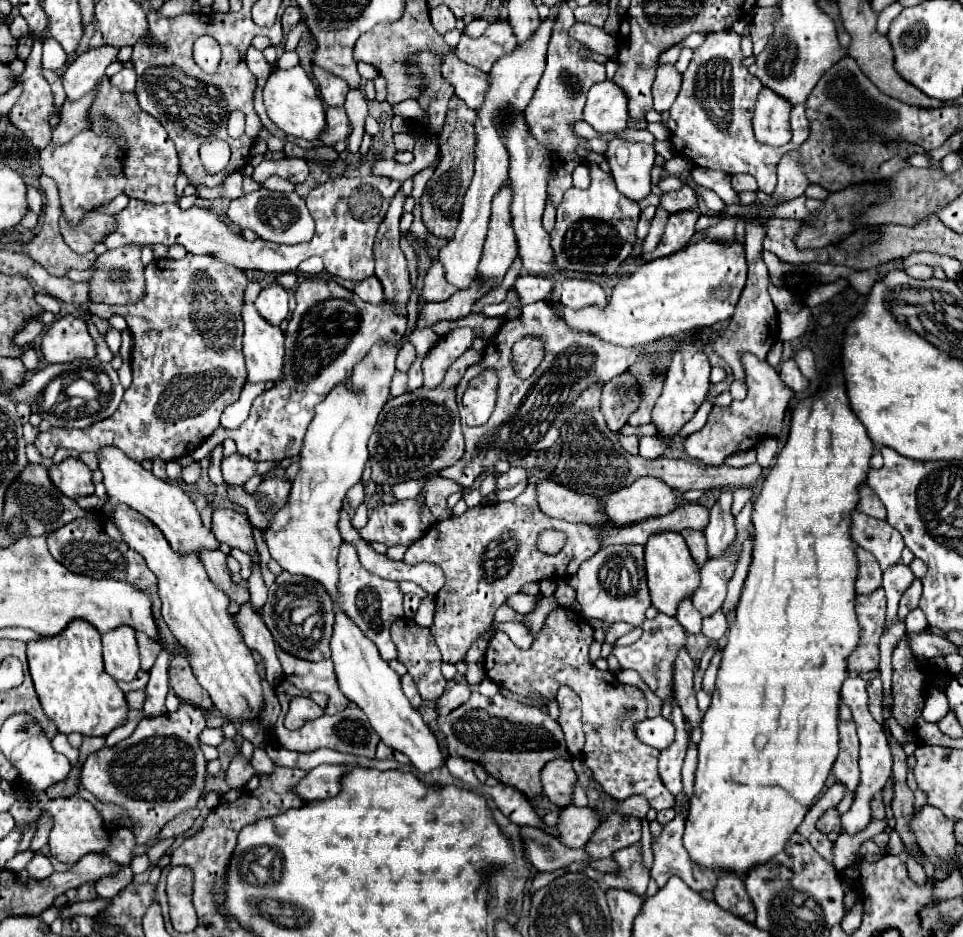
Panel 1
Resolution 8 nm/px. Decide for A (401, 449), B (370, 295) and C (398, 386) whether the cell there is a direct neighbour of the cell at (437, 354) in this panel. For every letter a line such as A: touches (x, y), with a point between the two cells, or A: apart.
A: touches (447, 370)
B: apart
C: apart

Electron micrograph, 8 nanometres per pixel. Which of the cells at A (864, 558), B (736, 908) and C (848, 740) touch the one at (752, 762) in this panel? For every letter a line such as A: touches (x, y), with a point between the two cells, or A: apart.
A: touches (858, 570)
B: touches (731, 871)
C: touches (838, 744)

